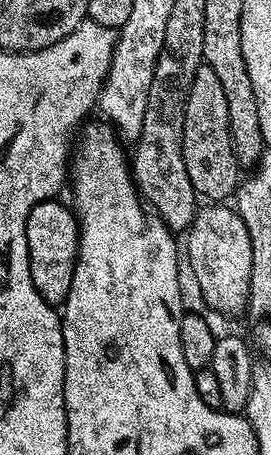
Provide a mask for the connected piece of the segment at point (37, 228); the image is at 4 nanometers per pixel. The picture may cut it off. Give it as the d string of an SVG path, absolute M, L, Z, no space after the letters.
M61 200L40 202L31 208L31 216L27 216L27 252L31 280L39 296L43 296L43 300L54 308L60 307L67 300L67 292L71 292L71 276L75 276L77 263L77 215L66 203L65 206Z

